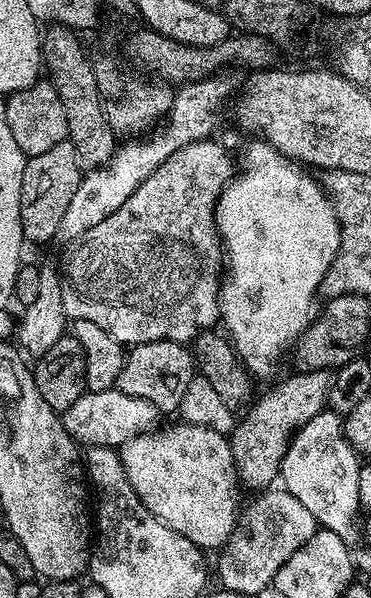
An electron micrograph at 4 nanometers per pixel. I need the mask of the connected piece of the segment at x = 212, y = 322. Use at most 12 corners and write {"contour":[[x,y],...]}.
{"contour":[[212,138],[168,157],[60,264],[66,316],[122,345],[216,328]]}

